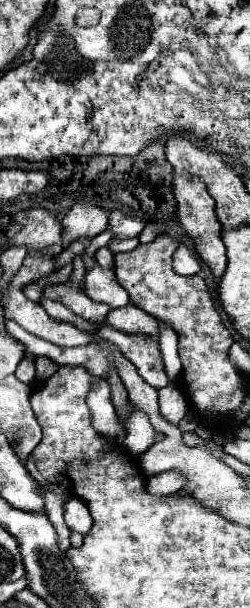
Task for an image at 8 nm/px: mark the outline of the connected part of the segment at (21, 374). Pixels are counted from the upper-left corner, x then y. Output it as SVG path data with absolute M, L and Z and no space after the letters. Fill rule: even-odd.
M31 355L31 357L25 357L21 363L19 363L19 367L17 367L17 377L19 377L19 381L23 381L23 383L33 383L35 381L35 357Z

